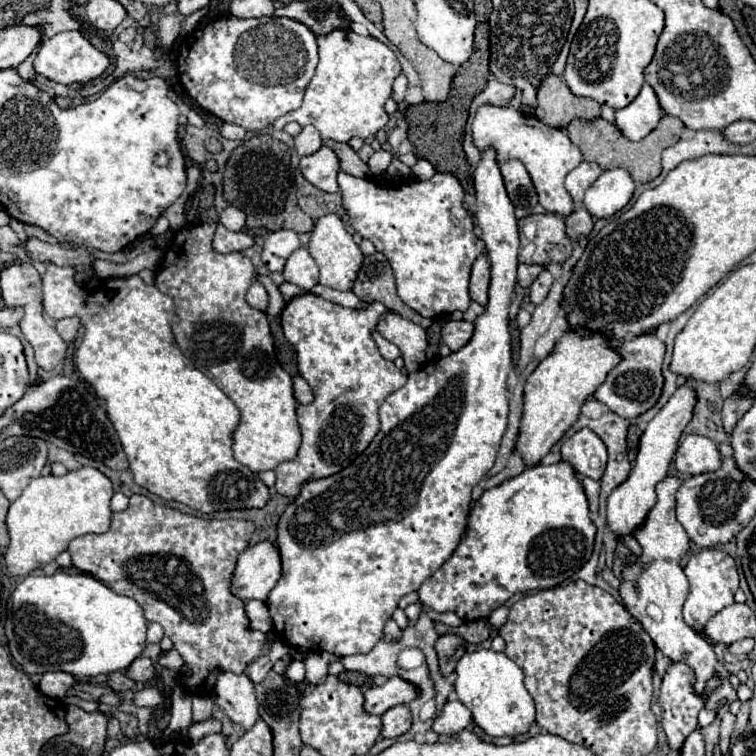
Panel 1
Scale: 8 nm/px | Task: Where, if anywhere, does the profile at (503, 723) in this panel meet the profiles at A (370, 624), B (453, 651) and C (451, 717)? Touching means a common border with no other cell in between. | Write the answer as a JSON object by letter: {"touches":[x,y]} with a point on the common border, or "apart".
{"A":"apart","B":{"touches":[457,662]},"C":{"touches":[467,708]}}

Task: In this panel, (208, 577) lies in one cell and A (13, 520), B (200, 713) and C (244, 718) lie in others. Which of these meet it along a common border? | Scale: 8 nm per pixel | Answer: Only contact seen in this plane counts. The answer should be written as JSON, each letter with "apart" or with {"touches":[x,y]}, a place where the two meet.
{"A":{"touches":[93,533]},"B":{"touches":[201,694]},"C":{"touches":[222,672]}}

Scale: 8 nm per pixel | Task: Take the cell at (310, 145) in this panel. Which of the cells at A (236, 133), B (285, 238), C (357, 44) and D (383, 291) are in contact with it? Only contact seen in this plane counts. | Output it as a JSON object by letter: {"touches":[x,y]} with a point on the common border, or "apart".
{"A":"apart","B":"apart","C":{"touches":[315,128]},"D":"apart"}

